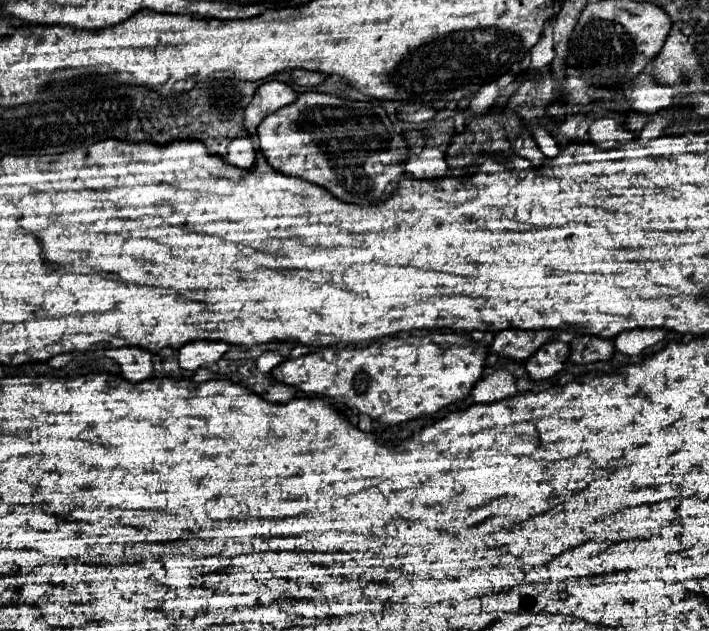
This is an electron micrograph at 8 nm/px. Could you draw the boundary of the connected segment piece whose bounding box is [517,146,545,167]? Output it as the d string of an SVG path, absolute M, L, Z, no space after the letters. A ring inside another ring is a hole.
M537 146L532 148L521 148L517 154L523 158L529 159L534 167L541 166L545 158L544 154Z

